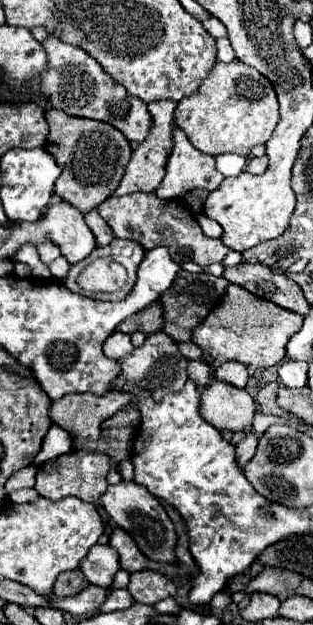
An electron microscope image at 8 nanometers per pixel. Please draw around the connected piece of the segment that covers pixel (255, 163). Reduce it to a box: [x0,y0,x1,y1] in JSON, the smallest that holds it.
[247,155,267,175]

